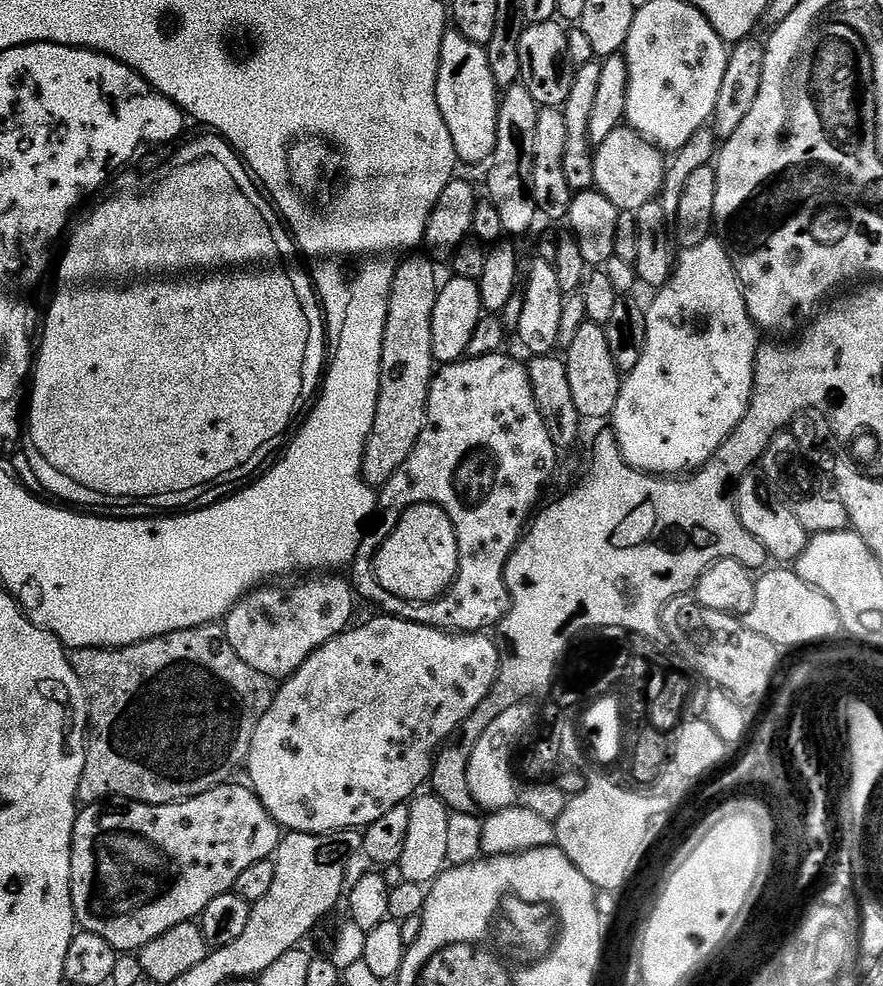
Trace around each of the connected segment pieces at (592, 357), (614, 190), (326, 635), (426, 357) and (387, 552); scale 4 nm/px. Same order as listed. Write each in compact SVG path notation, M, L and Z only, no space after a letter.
M585 322L574 334L574 342L566 349L566 363L570 378L570 391L574 393L574 406L585 421L604 420L611 417L618 402L622 373L610 354L610 342L601 325Z
M627 126L616 128L606 142L595 145L592 165L595 191L610 198L621 212L636 212L642 206L653 203L664 185L665 153L653 144L647 144Z
M312 574L300 578L285 594L276 586L261 586L229 610L222 627L230 646L258 674L280 682L292 676L326 642L353 623L353 586L340 574Z
M420 254L409 255L397 263L388 299L388 317L382 342L378 410L374 414L374 426L370 430L370 438L366 442L362 470L360 471L364 476L364 481L377 490L385 486L388 479L398 470L398 466L402 466L402 462L406 462L406 458L414 450L424 429L424 424L428 420L428 395L434 375L432 315L438 291L438 279L436 280L435 266L426 257L416 255Z
M414 504L402 512L395 530L376 549L373 560L373 577L386 592L415 604L435 601L448 591L460 568L460 547L452 519L444 508L436 504Z

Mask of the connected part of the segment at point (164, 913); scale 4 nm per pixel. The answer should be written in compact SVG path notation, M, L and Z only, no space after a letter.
M229 782L219 784L217 788L206 790L206 794L198 794L189 800L179 800L176 804L137 804L135 802L101 802L81 807L76 813L76 825L72 835L72 905L77 925L83 931L98 934L98 938L106 938L110 946L120 954L136 954L145 948L154 938L166 934L166 930L174 930L174 926L193 923L222 894L235 889L238 878L244 871L250 870L254 862L275 857L276 847L280 844L282 829L264 809L262 802L247 783Z

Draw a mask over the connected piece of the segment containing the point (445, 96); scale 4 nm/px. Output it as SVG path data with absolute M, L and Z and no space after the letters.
M445 31L444 41L440 47L440 69L436 83L438 106L442 110L442 118L446 118L446 126L450 130L450 138L454 138L454 150L457 161L464 164L480 164L491 161L492 151L496 148L496 135L500 121L501 93L494 82L494 74L490 70L488 49L483 44L470 42L461 32Z

